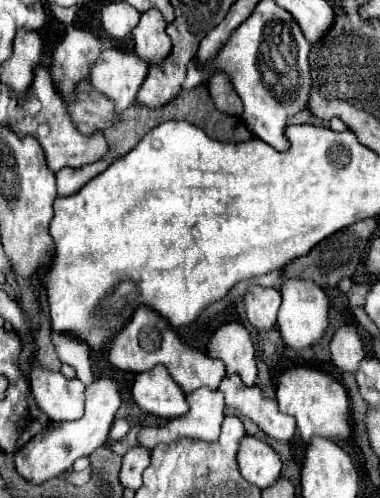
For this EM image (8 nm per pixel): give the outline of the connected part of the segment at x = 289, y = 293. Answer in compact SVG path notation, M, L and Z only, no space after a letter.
M290 281L290 285L286 285L286 289L280 291L282 291L282 305L278 311L278 329L282 333L284 343L296 351L320 343L320 339L328 329L330 301L326 293L318 289L318 285L310 285L308 281Z

